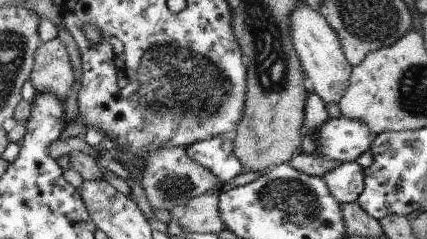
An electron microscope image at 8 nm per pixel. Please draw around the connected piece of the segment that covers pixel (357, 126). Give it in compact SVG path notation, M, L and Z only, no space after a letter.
M329 117L317 130L315 154L346 163L359 158L370 149L368 127L364 123L348 119Z

